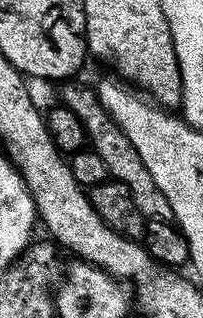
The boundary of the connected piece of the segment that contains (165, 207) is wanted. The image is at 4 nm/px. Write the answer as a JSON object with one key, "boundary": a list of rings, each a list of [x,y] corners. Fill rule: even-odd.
{"boundary":[[[75,84],[64,85],[67,87],[63,90],[62,105],[68,106],[77,116],[77,120],[81,120],[87,133],[90,149],[95,150],[97,156],[101,156],[108,175],[114,181],[125,184],[125,188],[129,188],[129,196],[133,196],[133,204],[137,204],[139,213],[144,219],[172,221],[173,208],[169,208],[169,200],[165,200],[165,192],[157,188],[157,183],[154,182],[153,176],[149,176],[149,168],[145,168],[145,163],[137,153],[137,148],[133,148],[129,136],[125,136],[125,132],[121,132],[121,128],[109,116],[109,112],[101,104],[98,93],[92,87],[90,90],[87,86],[71,85]]]}

